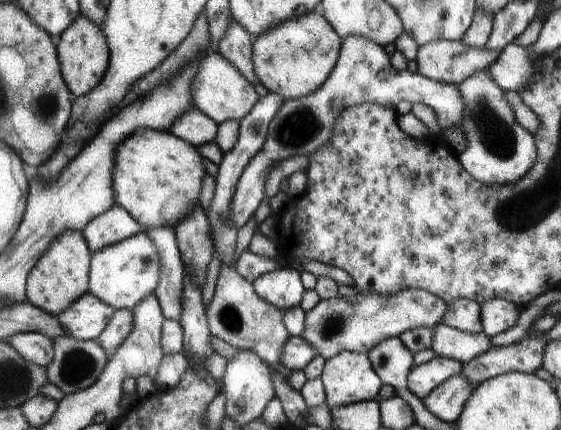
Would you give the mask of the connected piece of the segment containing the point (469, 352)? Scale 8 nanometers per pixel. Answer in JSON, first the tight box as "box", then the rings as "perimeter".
{"box":[431,324,491,363],"perimeter":[[[447,324],[437,325],[433,329],[431,348],[439,356],[454,358],[466,363],[483,352],[487,352],[491,345],[491,338],[485,333],[471,334],[451,328]]]}

